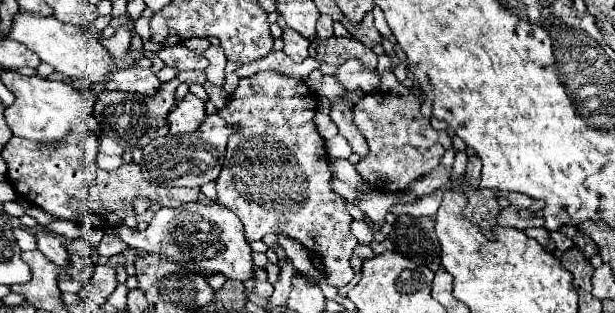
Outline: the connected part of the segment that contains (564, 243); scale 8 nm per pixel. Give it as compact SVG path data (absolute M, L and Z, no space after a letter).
M560 231L550 233L550 237L554 239L554 243L556 243L556 251L558 251L558 253L564 253L564 251L568 251L568 249L572 249L572 247L574 247L574 243L572 243L566 235L562 235Z

